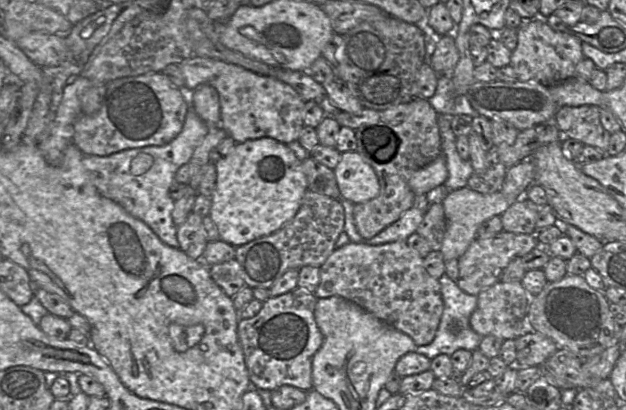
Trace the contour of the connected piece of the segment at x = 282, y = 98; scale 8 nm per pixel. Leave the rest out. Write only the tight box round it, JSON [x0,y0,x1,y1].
[180,56,305,145]

